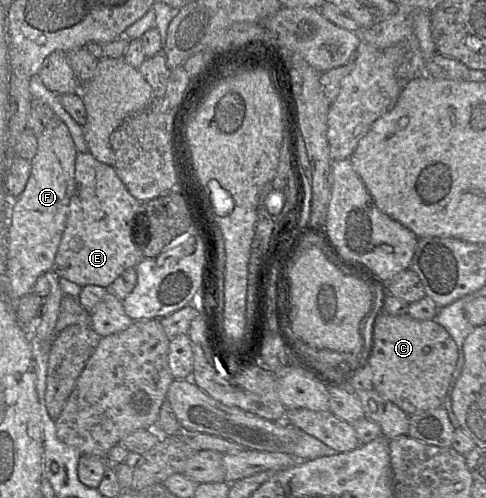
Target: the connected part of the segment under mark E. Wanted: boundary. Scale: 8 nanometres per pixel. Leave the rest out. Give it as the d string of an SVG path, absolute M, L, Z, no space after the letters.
M78 152L75 159L74 193L68 207L65 228L55 255L52 270L79 286L96 285L107 288L127 268L135 267L143 259L142 251L133 243L136 231L146 236L145 220L135 214L141 211L141 202L135 199L117 176L114 168L96 160L90 152Z

